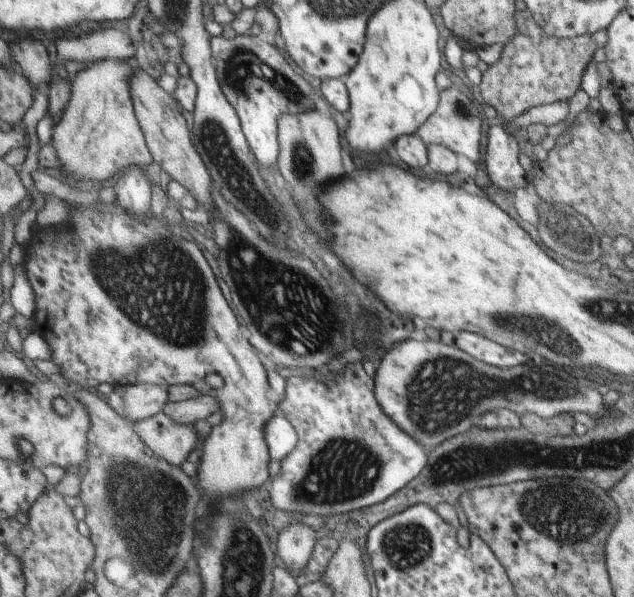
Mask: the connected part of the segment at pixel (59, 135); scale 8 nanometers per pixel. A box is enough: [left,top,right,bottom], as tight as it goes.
[47,57,154,188]

